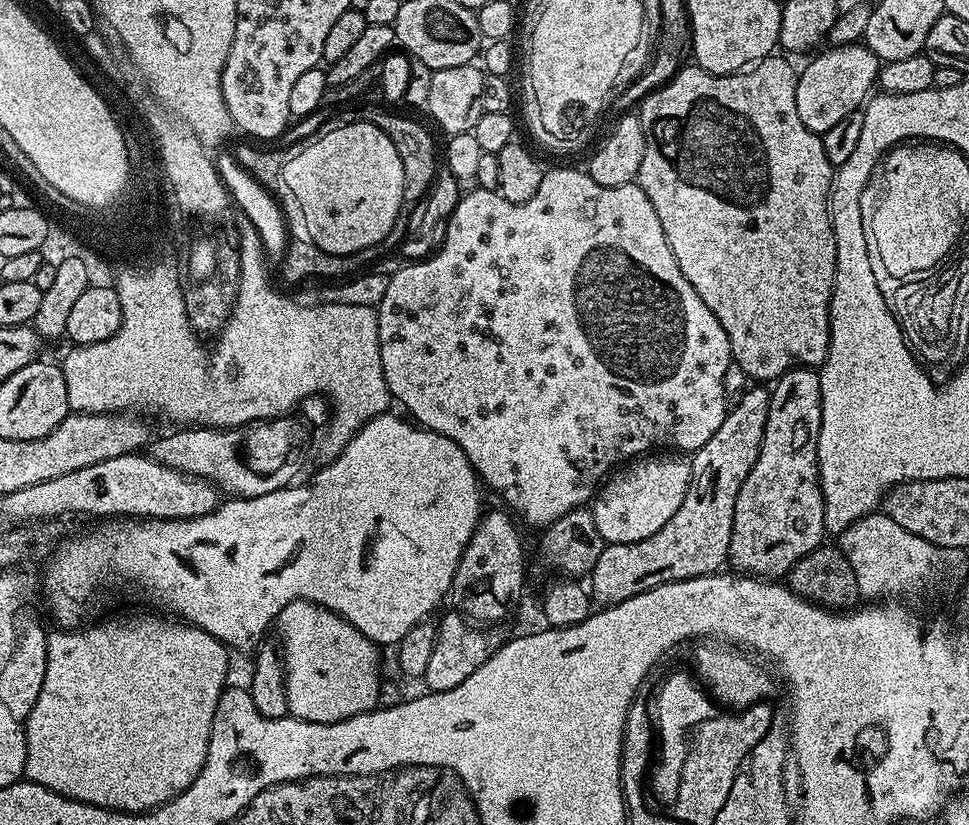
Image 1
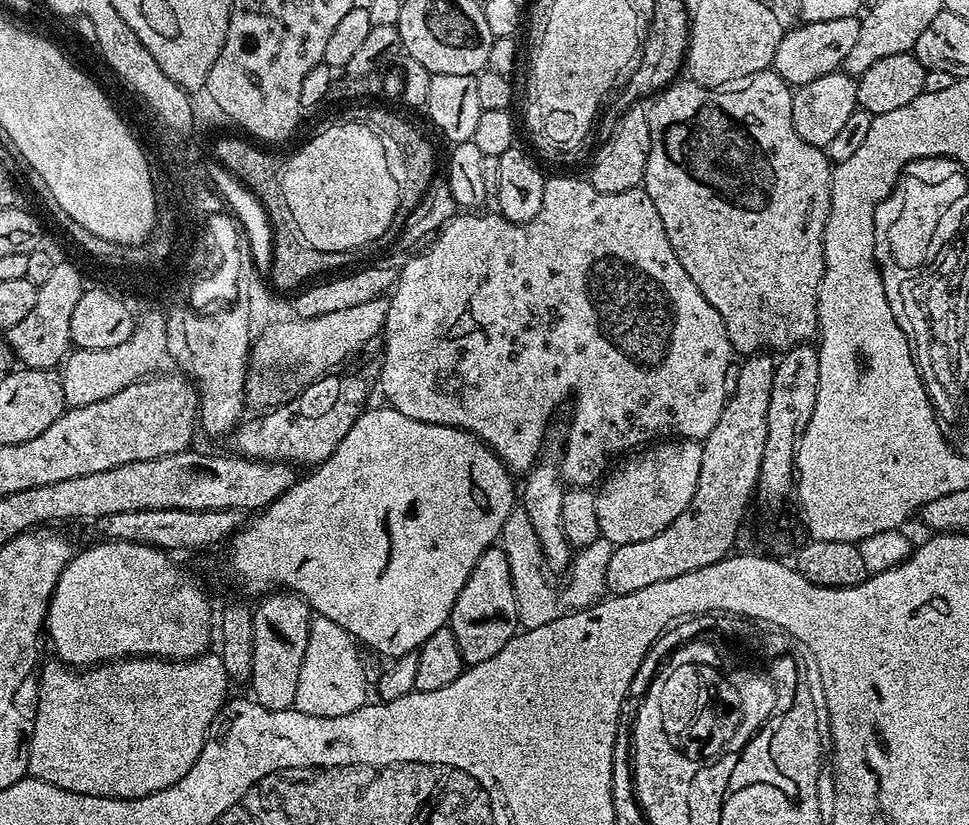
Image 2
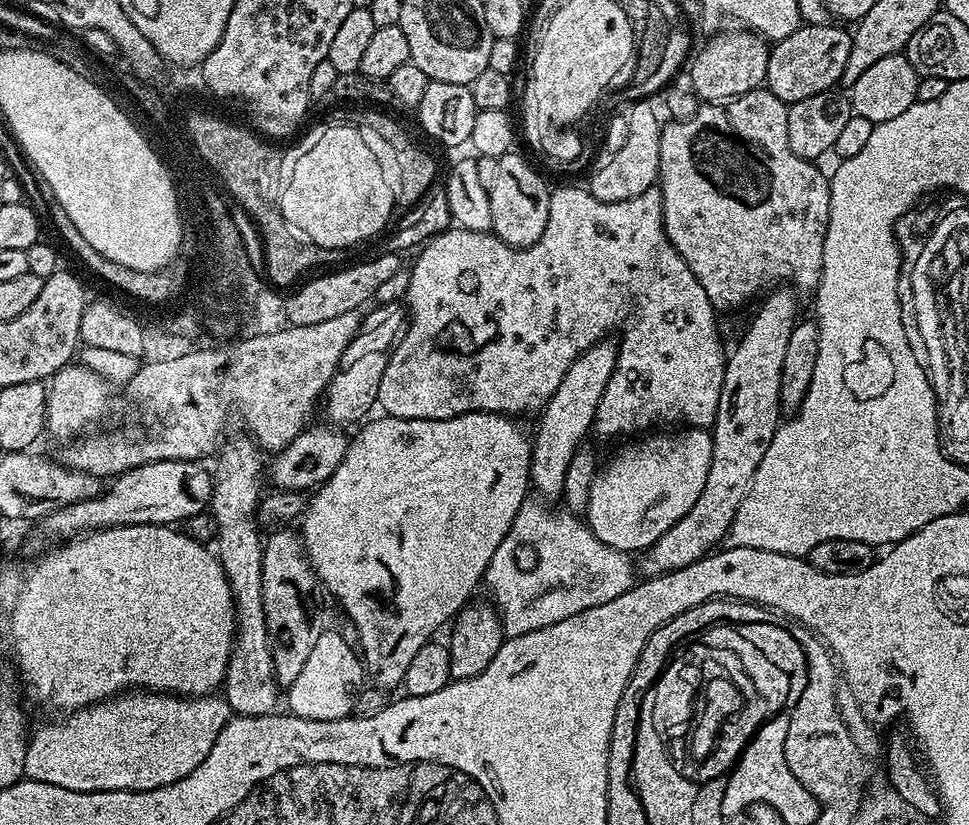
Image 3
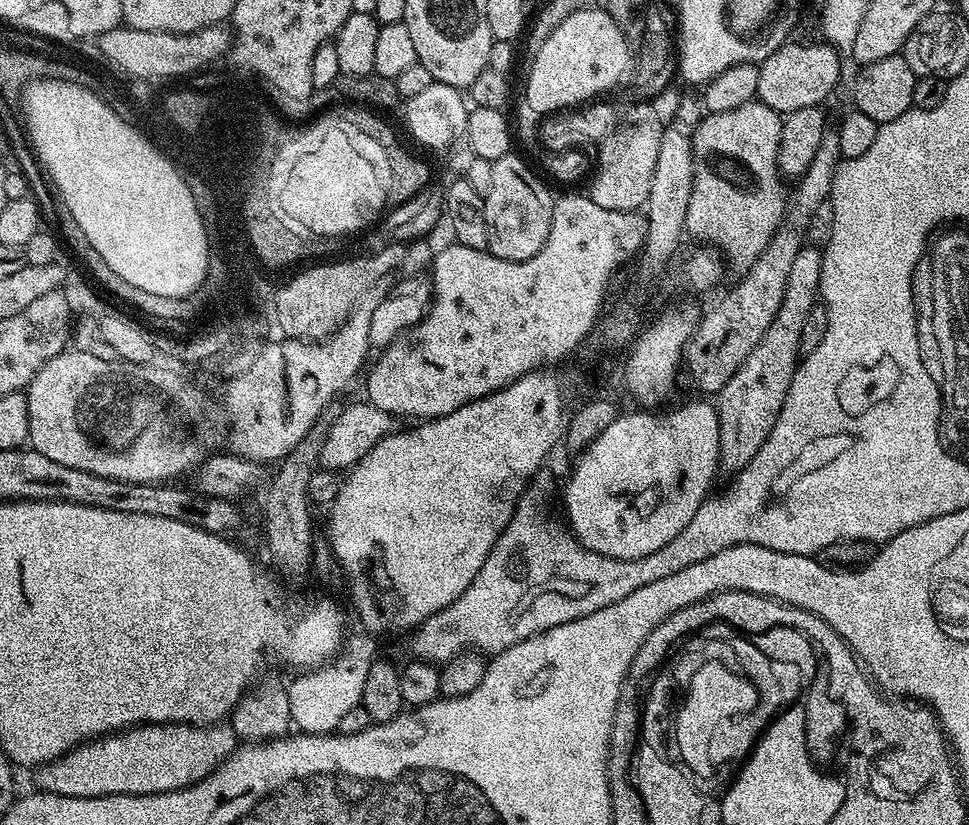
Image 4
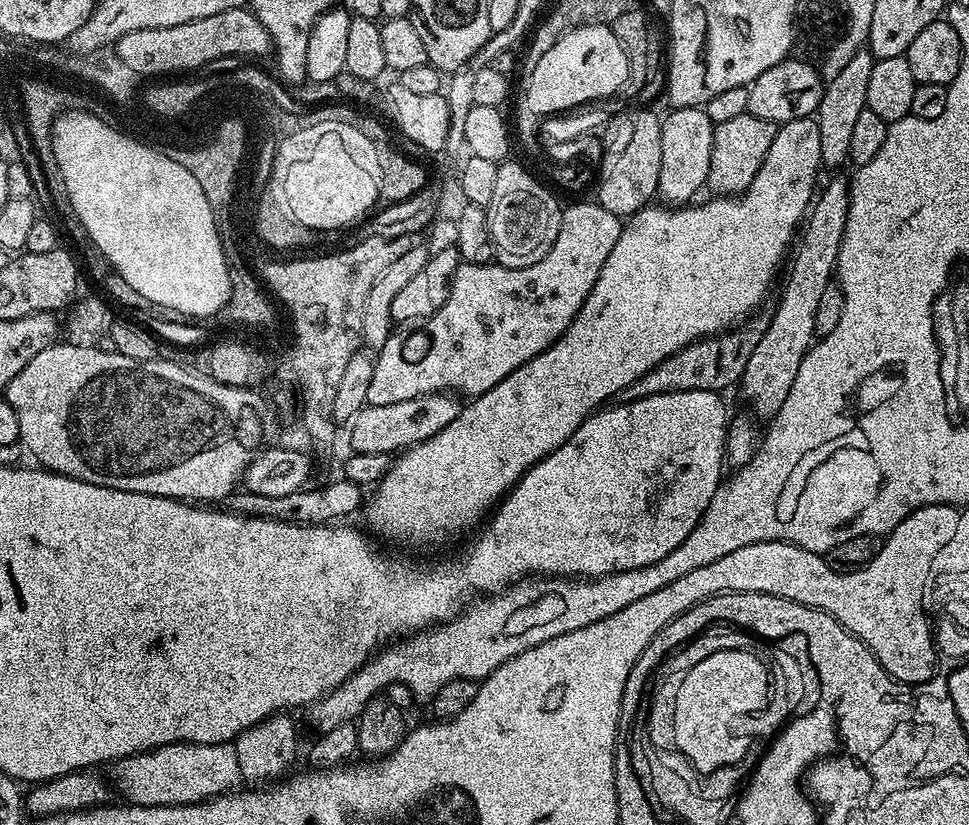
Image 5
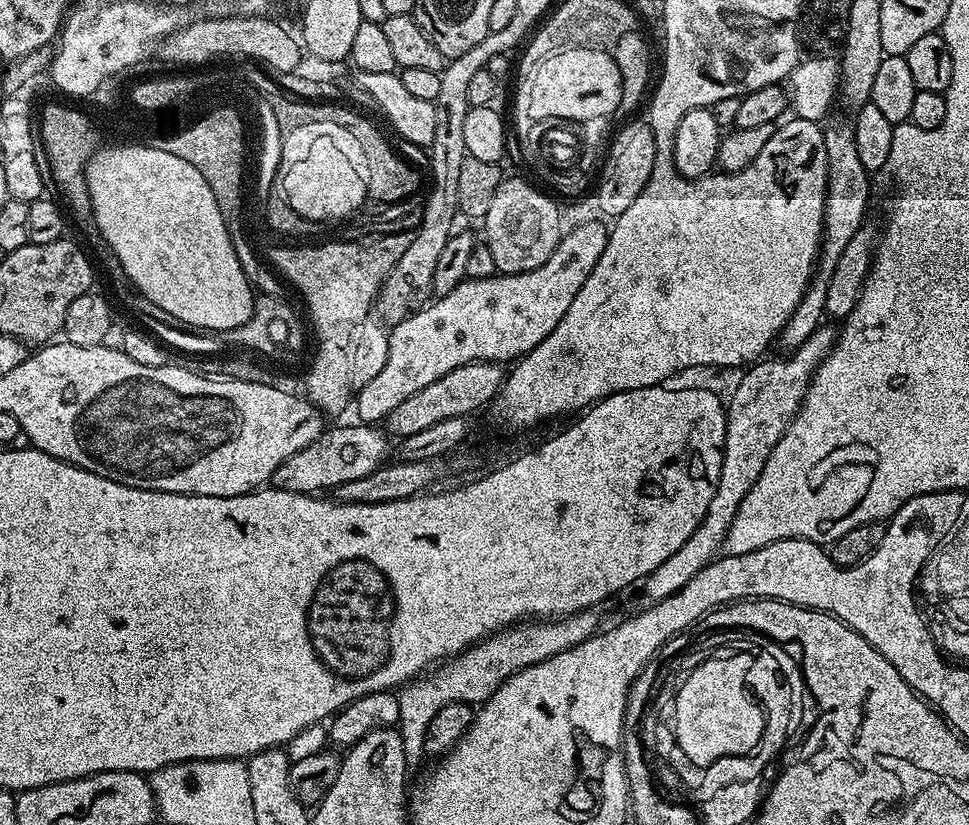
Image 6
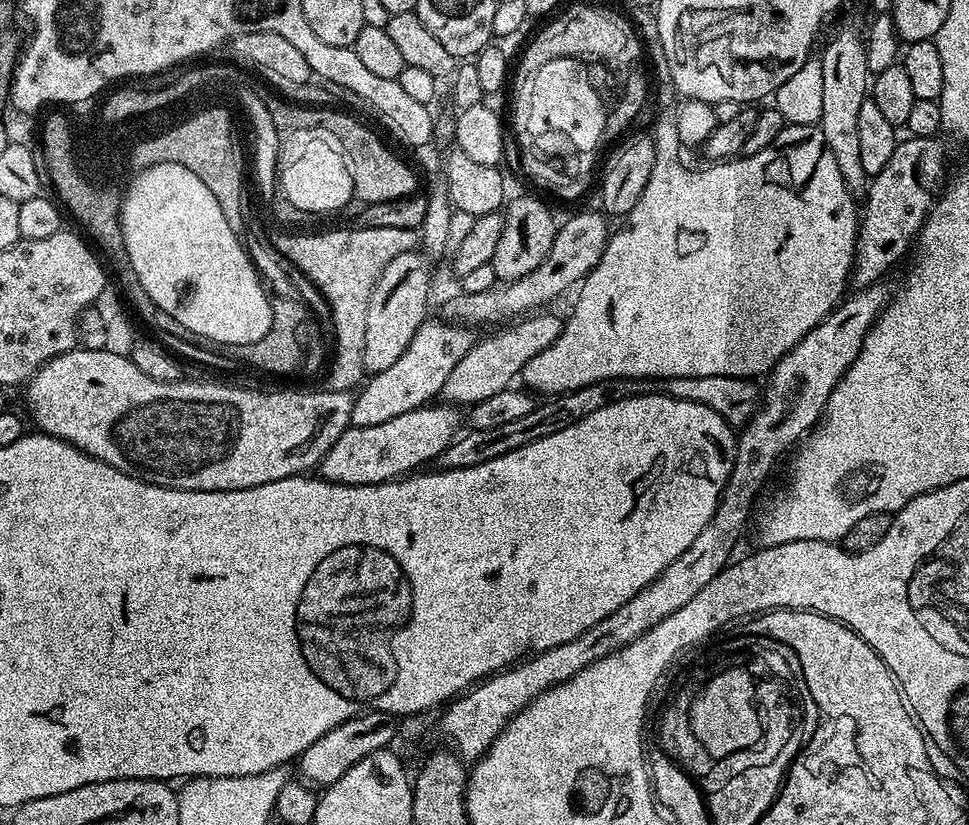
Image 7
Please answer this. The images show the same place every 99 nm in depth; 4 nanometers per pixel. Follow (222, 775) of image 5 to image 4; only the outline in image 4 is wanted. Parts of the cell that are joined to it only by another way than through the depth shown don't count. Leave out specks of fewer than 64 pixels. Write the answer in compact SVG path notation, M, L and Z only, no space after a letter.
M228 722L215 726L138 724L135 728L97 736L49 764L40 765L34 772L35 787L41 792L74 798L173 792L206 778L237 747L236 731Z

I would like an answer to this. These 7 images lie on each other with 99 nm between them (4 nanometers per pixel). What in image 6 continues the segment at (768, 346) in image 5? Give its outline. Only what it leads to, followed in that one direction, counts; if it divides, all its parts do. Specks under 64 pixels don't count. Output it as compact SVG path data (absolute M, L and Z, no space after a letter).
M832 124L824 128L824 141L826 142L826 202L824 203L824 235L820 241L820 254L816 261L812 278L808 282L808 289L798 302L794 314L786 322L780 332L779 343L785 344L785 349L791 350L802 346L814 330L821 327L825 319L826 286L830 286L830 274L834 274L834 266L838 258L842 258L842 250L846 250L850 238L858 234L860 228L865 227L864 215L868 212L868 194L870 188L868 180L870 173L862 161L858 159L858 146L854 143L854 130L852 124Z

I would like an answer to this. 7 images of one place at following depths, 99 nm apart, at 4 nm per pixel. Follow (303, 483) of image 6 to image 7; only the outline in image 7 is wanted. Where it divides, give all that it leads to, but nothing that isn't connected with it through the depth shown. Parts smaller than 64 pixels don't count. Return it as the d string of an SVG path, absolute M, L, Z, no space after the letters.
M429 402L423 408L415 408L406 414L398 414L398 418L390 418L387 422L378 422L378 426L349 427L326 450L318 465L319 479L328 480L332 484L345 484L346 486L366 486L367 484L385 484L388 480L403 478L415 470L421 469L430 460L435 461L450 446L461 431L462 412L459 407L447 402Z

